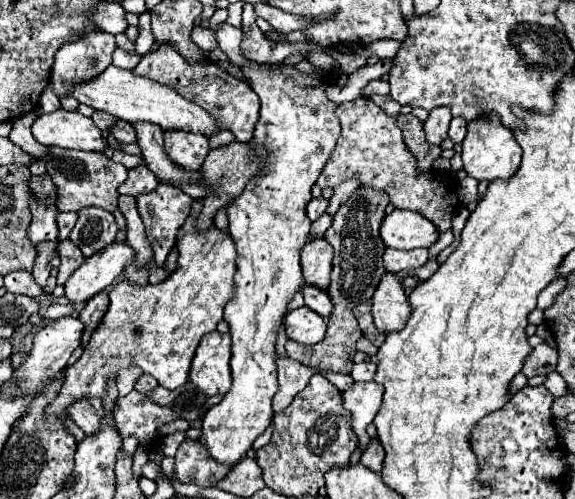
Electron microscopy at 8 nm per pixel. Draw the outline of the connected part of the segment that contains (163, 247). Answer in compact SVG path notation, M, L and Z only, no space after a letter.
M156 186L152 192L140 194L136 198L136 202L138 202L140 218L146 228L146 238L154 250L154 262L156 262L156 266L164 266L168 252L172 250L172 246L178 240L178 230L182 228L184 220L190 216L194 198L190 198L188 194L184 194L182 190L178 190L174 186Z

